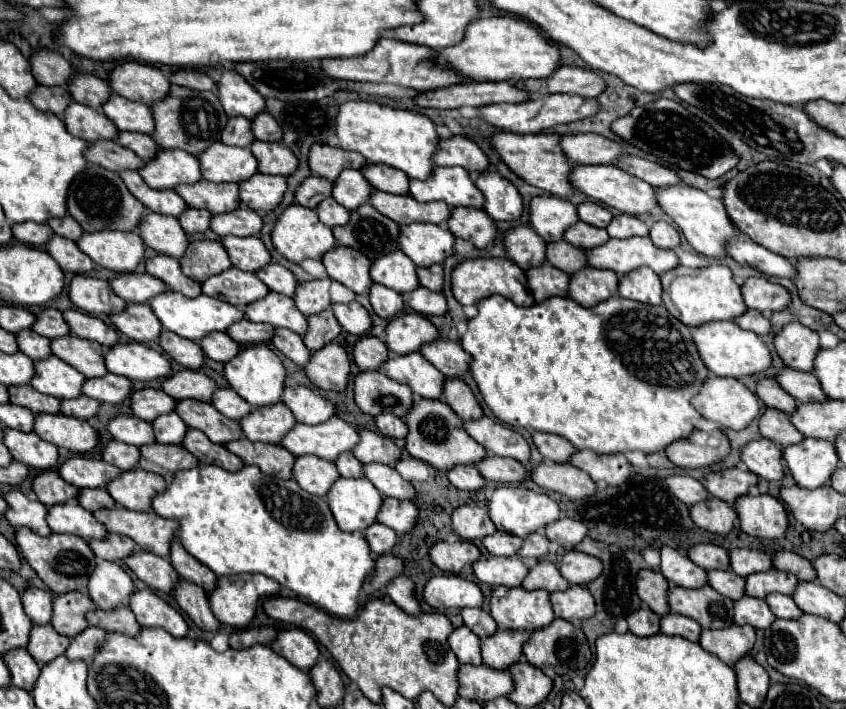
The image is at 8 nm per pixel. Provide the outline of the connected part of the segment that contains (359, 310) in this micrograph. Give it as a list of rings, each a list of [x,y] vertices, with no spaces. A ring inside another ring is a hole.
[[[357,301],[349,303],[349,305],[339,305],[333,303],[333,313],[337,317],[337,321],[341,323],[341,327],[355,335],[355,337],[365,337],[369,335],[373,323],[371,323],[371,315],[367,313],[367,309],[363,305],[359,305]]]

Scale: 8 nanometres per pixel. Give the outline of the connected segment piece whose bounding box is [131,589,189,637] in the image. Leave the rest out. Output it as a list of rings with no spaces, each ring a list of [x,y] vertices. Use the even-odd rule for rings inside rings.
[[[135,591],[131,597],[131,611],[135,613],[141,627],[161,627],[173,637],[187,637],[189,627],[181,613],[177,613],[171,605],[167,605],[161,597],[145,591]]]

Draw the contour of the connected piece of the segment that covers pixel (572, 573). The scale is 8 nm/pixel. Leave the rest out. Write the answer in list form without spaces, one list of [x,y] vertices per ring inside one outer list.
[[[569,551],[561,557],[559,571],[571,585],[585,587],[601,575],[603,563],[597,557],[591,557],[591,555],[579,553],[579,551]]]

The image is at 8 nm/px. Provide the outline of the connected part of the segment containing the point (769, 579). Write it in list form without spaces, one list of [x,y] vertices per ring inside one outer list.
[[[771,569],[769,573],[753,573],[753,577],[745,579],[747,595],[757,597],[757,599],[765,599],[769,593],[793,595],[797,585],[799,585],[797,577],[789,573],[781,573],[777,569]]]

